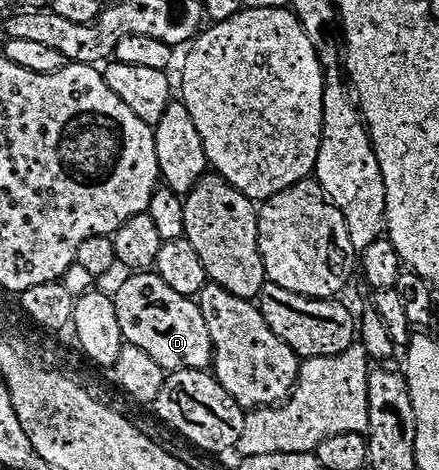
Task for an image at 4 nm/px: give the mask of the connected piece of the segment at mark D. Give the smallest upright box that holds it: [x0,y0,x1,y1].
[112,272,212,372]

